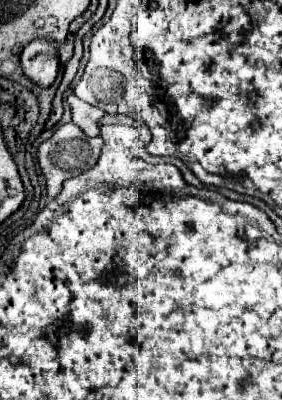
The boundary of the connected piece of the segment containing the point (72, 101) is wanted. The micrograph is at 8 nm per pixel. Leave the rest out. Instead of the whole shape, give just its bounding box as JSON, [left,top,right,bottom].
[67,94,105,138]

